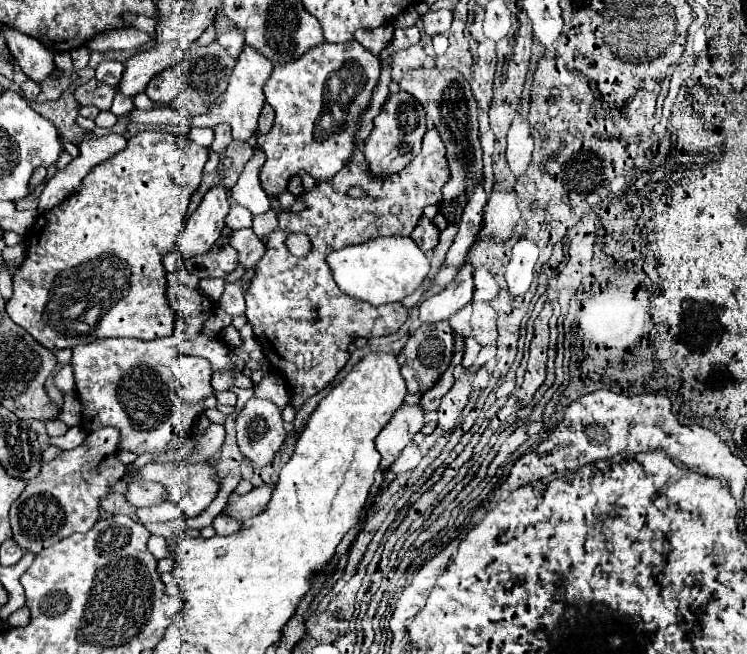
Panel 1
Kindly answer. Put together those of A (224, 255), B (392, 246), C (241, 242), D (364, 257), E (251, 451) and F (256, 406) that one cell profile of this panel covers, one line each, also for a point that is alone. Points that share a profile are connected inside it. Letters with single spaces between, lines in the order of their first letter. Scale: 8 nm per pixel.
A
B D
C
E F

